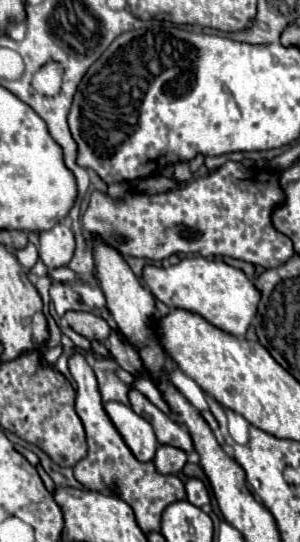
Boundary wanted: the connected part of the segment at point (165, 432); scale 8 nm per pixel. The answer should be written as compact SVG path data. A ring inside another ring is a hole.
M130 390L128 396L130 396L130 402L132 402L134 412L140 414L144 420L148 420L148 422L152 424L152 428L154 428L156 438L158 438L160 444L180 448L180 450L184 450L186 454L190 454L190 452L194 450L190 434L188 434L180 424L176 424L170 416L162 414L154 404L150 404L148 398L144 398L144 396L138 394L136 390Z

